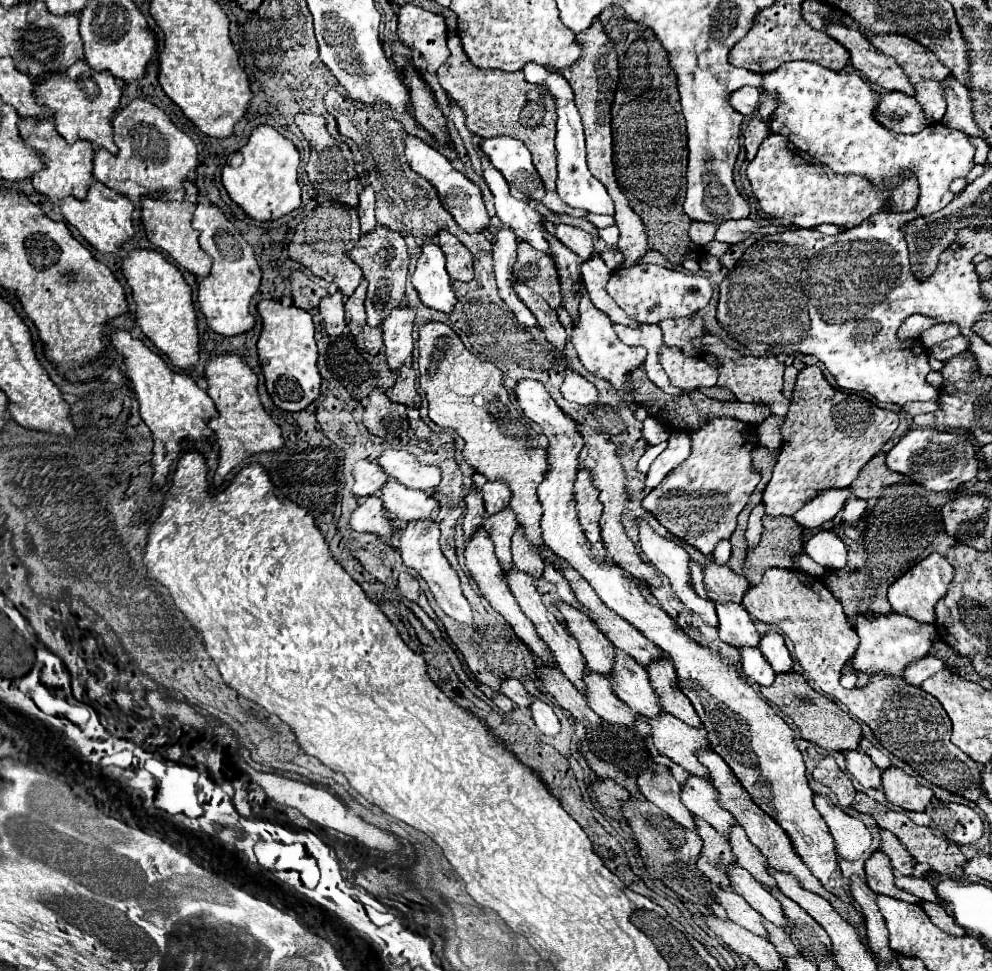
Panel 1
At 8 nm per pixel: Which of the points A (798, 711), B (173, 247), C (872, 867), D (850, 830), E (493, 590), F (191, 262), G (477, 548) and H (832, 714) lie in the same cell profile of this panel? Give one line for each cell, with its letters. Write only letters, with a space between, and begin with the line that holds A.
A H
B F
C
D
E G

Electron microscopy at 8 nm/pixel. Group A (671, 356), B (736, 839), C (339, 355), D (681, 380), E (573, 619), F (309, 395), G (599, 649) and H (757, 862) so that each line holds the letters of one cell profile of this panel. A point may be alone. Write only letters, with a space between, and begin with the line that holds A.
A D
B H
C
E G
F

